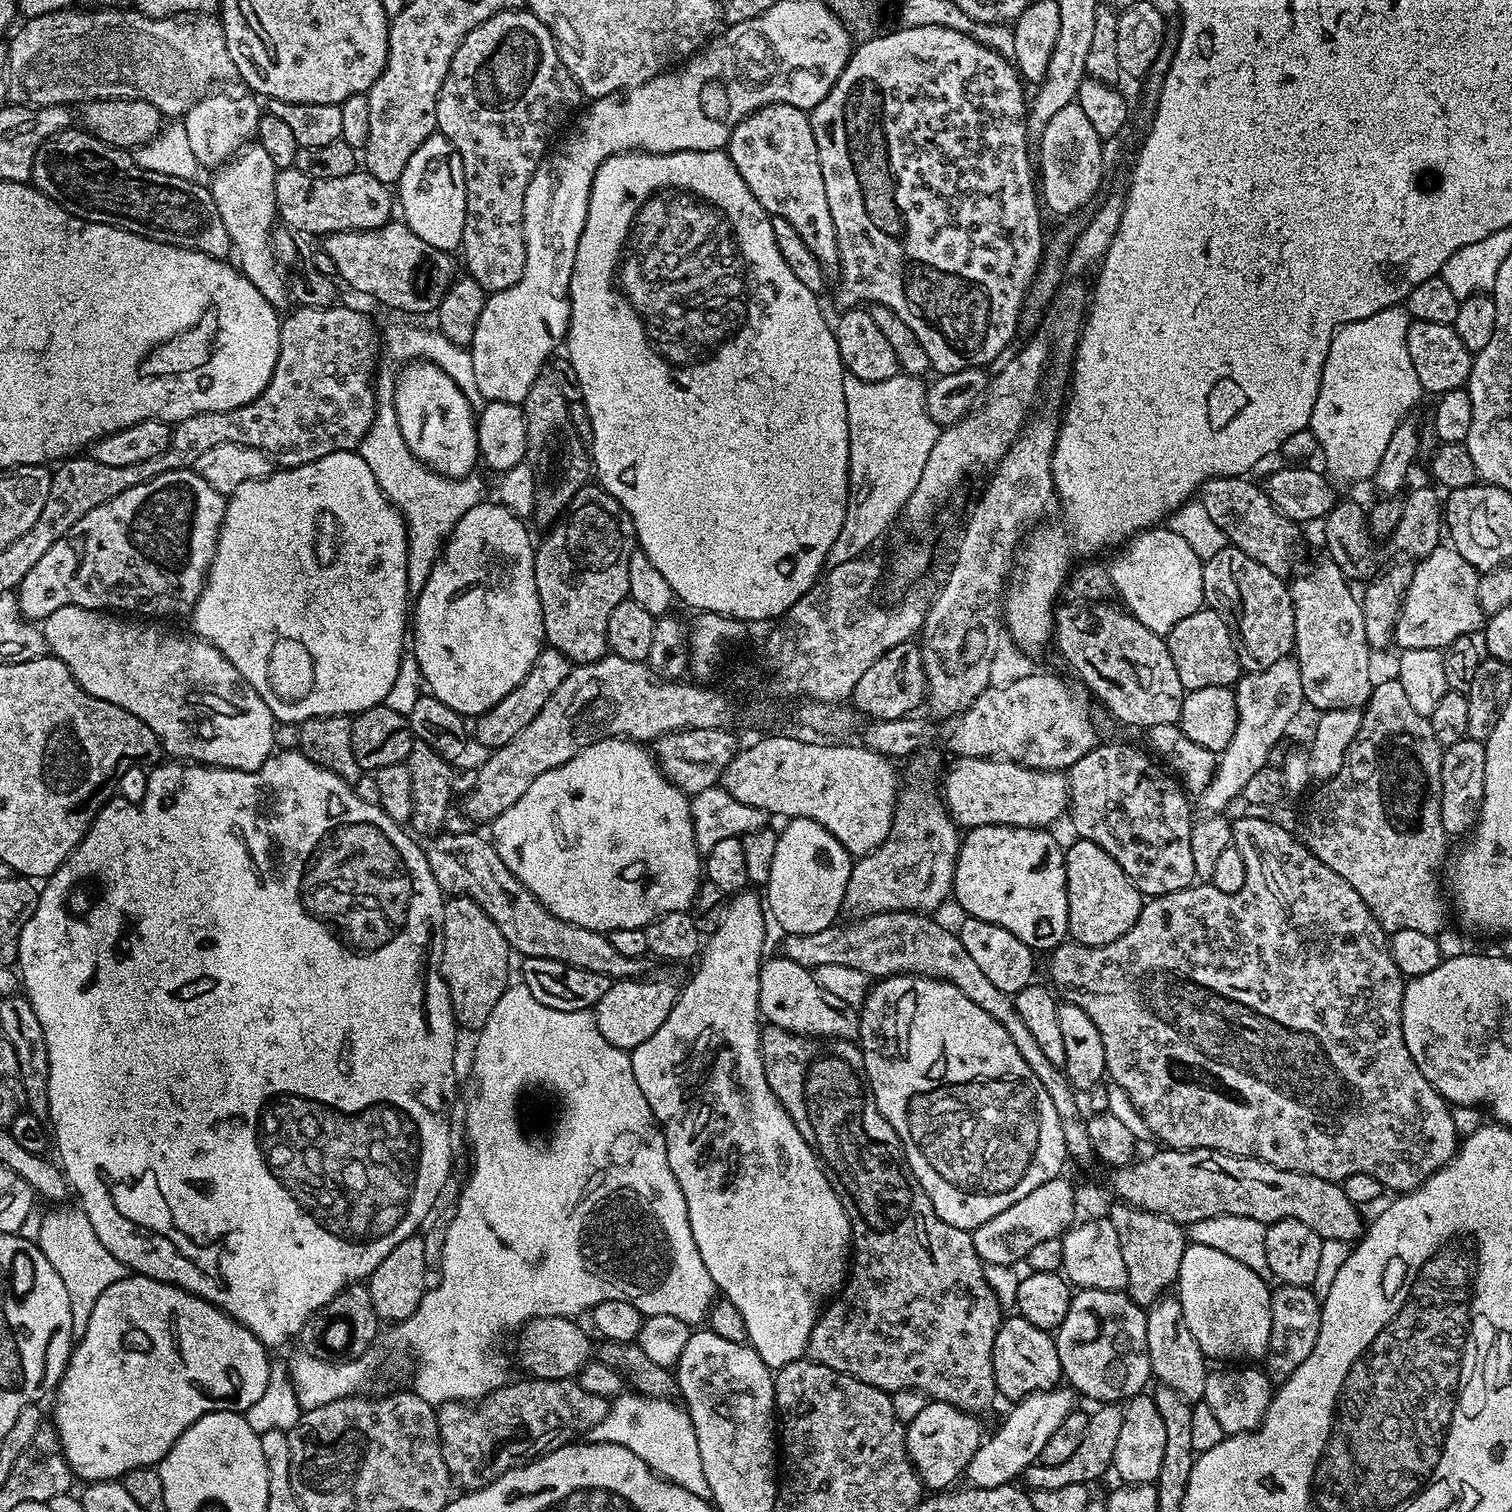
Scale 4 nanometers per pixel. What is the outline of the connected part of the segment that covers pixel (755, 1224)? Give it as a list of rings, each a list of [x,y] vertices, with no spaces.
[[[759,891],[738,892],[727,901],[726,914],[718,930],[714,935],[707,937],[703,945],[692,981],[685,988],[683,985],[679,989],[679,996],[672,1003],[666,1022],[662,1022],[662,1026],[654,1030],[650,1039],[642,1042],[642,1046],[631,1049],[630,1055],[634,1066],[634,1078],[638,1078],[638,1090],[642,1090],[646,1102],[650,1102],[650,1110],[661,1132],[664,1133],[670,1170],[674,1170],[674,1178],[678,1178],[678,1186],[682,1186],[682,1198],[686,1198],[690,1218],[690,1234],[694,1234],[698,1254],[702,1254],[702,1262],[706,1262],[706,1270],[710,1270],[710,1278],[716,1283],[719,1295],[738,1306],[738,1314],[742,1314],[742,1322],[746,1324],[747,1343],[762,1358],[765,1366],[779,1370],[807,1353],[810,1330],[816,1325],[817,1316],[826,1302],[831,1301],[843,1288],[846,1273],[850,1268],[848,1259],[852,1227],[838,1194],[834,1194],[830,1186],[828,1173],[824,1171],[816,1153],[812,1151],[810,1141],[798,1134],[798,1126],[794,1126],[790,1114],[786,1114],[782,1102],[778,1102],[774,1090],[770,1090],[770,1082],[766,1082],[766,1070],[762,1066],[760,1053],[760,965],[765,955],[763,952],[766,908],[762,903],[761,893],[759,896],[756,892]]]

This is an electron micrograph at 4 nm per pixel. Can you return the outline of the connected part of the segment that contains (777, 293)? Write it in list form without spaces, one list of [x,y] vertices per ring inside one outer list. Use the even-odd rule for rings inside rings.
[[[637,150],[637,151],[635,151],[635,152],[622,152],[622,153],[620,153],[620,155],[619,155],[619,156],[612,156],[612,157],[610,157],[610,158],[609,158],[609,159],[608,159],[608,160],[607,160],[607,161],[606,161],[606,162],[602,162],[602,163],[601,163],[601,164],[600,164],[600,169],[598,169],[598,171],[597,171],[597,172],[596,172],[596,173],[595,173],[595,174],[594,174],[594,178],[593,178],[593,179],[592,179],[592,189],[591,189],[591,190],[590,190],[590,202],[589,202],[589,203],[588,203],[588,213],[587,213],[587,214],[586,214],[586,226],[585,226],[585,227],[584,227],[584,229],[583,229],[583,230],[582,230],[582,234],[581,234],[581,235],[580,235],[580,241],[579,241],[579,242],[578,242],[578,254],[577,254],[577,255],[576,255],[576,261],[575,261],[575,262],[574,262],[574,270],[573,270],[573,271],[572,271],[572,277],[571,277],[571,278],[570,278],[570,286],[569,286],[569,287],[568,287],[568,301],[569,301],[569,302],[570,302],[570,318],[569,318],[569,319],[568,319],[568,334],[567,334],[567,337],[566,337],[566,349],[567,349],[567,348],[568,348],[568,354],[566,354],[566,360],[567,360],[567,361],[568,361],[568,362],[569,362],[569,363],[571,363],[571,364],[572,364],[572,366],[573,366],[573,368],[574,368],[574,374],[576,374],[576,375],[577,375],[577,381],[578,381],[578,383],[579,383],[579,385],[580,385],[580,387],[581,387],[581,401],[582,401],[582,402],[583,402],[583,404],[584,404],[584,405],[585,405],[585,406],[586,406],[586,410],[587,410],[587,411],[588,411],[588,413],[589,413],[589,414],[590,414],[590,426],[591,426],[591,427],[592,427],[592,429],[593,429],[593,430],[594,430],[594,438],[593,438],[593,439],[592,439],[592,444],[593,444],[593,445],[594,445],[594,447],[593,447],[593,448],[592,448],[592,449],[591,449],[591,452],[590,452],[590,459],[591,459],[591,462],[592,462],[592,466],[593,466],[593,469],[594,469],[594,476],[595,476],[595,479],[596,479],[596,480],[597,480],[597,481],[598,481],[598,484],[599,484],[599,487],[602,487],[602,488],[605,488],[605,489],[606,489],[606,491],[608,491],[608,492],[609,492],[609,493],[610,493],[610,494],[611,494],[611,495],[612,495],[612,496],[613,496],[613,497],[614,497],[614,499],[616,499],[616,500],[617,500],[617,501],[618,501],[618,503],[620,503],[620,505],[622,505],[622,507],[623,507],[623,508],[625,508],[625,509],[626,509],[626,511],[627,511],[627,512],[628,512],[628,517],[629,517],[629,518],[631,518],[631,520],[632,520],[632,524],[633,524],[633,525],[634,525],[634,526],[635,526],[635,528],[636,528],[636,540],[637,540],[637,541],[638,541],[638,548],[639,548],[639,551],[642,551],[642,552],[644,552],[644,553],[645,553],[645,554],[646,554],[646,558],[650,558],[650,562],[654,562],[654,567],[655,567],[655,568],[657,568],[657,569],[658,569],[658,570],[659,570],[659,571],[660,571],[660,572],[661,572],[661,574],[662,574],[662,578],[666,578],[666,582],[670,582],[670,590],[671,590],[671,591],[672,591],[672,595],[673,595],[673,597],[675,597],[675,599],[676,599],[676,600],[677,600],[677,601],[679,601],[679,600],[681,600],[681,602],[682,602],[682,603],[684,603],[684,604],[689,604],[689,606],[690,606],[690,607],[692,607],[692,608],[696,608],[696,609],[695,609],[695,611],[696,611],[696,612],[697,612],[697,613],[701,613],[701,612],[713,612],[713,613],[714,613],[714,614],[718,614],[718,615],[719,615],[719,616],[729,616],[729,617],[730,617],[730,618],[734,618],[734,619],[735,619],[735,620],[742,620],[742,621],[745,621],[745,622],[753,622],[753,621],[752,621],[752,620],[772,620],[772,619],[773,619],[773,620],[772,620],[772,621],[775,621],[775,620],[776,620],[776,619],[777,619],[777,618],[779,618],[779,617],[781,617],[781,616],[783,616],[783,615],[784,615],[784,613],[785,613],[785,612],[788,612],[788,611],[789,611],[789,610],[790,610],[790,606],[794,606],[794,602],[798,602],[798,598],[802,598],[802,594],[806,594],[806,593],[807,593],[807,592],[809,592],[809,590],[811,590],[811,588],[812,588],[812,587],[814,587],[814,585],[815,585],[815,584],[816,584],[816,581],[817,581],[817,580],[819,580],[819,579],[820,579],[820,577],[821,577],[821,575],[822,575],[822,573],[823,573],[823,572],[824,572],[824,571],[825,571],[825,568],[826,568],[826,565],[827,565],[827,564],[828,564],[828,555],[829,555],[829,554],[830,554],[830,546],[834,546],[834,538],[838,538],[838,530],[842,530],[842,522],[846,522],[846,506],[847,506],[847,505],[848,505],[848,459],[849,459],[849,458],[850,458],[850,442],[849,442],[849,441],[848,441],[848,423],[847,423],[847,422],[846,422],[846,394],[845,394],[845,393],[844,393],[844,378],[845,378],[845,375],[846,375],[846,373],[845,373],[845,370],[844,370],[844,363],[843,363],[843,362],[842,362],[842,358],[841,358],[841,357],[840,357],[840,355],[839,355],[839,354],[838,354],[838,342],[837,342],[837,341],[836,341],[836,334],[835,334],[835,331],[834,331],[834,328],[833,328],[833,325],[832,325],[832,324],[831,324],[831,323],[830,323],[830,320],[829,320],[829,324],[828,324],[828,320],[827,320],[827,318],[826,318],[826,317],[824,317],[824,312],[823,312],[823,310],[822,310],[822,309],[820,309],[820,304],[819,304],[819,302],[818,302],[818,301],[816,301],[816,300],[819,300],[819,299],[818,299],[818,296],[817,296],[817,293],[815,293],[815,292],[811,292],[811,291],[810,291],[810,290],[806,290],[806,286],[802,286],[802,282],[798,282],[798,278],[794,278],[794,270],[790,270],[790,266],[786,266],[786,258],[782,258],[782,254],[781,254],[781,253],[780,253],[780,251],[779,251],[779,250],[778,250],[778,242],[774,242],[774,226],[773,226],[773,225],[772,225],[772,217],[771,217],[771,216],[769,216],[769,215],[768,215],[768,212],[767,212],[767,211],[766,211],[766,209],[764,209],[764,208],[763,208],[763,206],[761,206],[761,205],[760,205],[760,203],[759,203],[759,202],[758,202],[758,198],[754,198],[754,194],[750,194],[750,186],[746,186],[746,182],[745,182],[745,181],[744,181],[744,179],[743,179],[743,178],[742,178],[742,174],[738,174],[738,170],[737,170],[737,169],[736,169],[736,167],[735,167],[735,166],[734,166],[734,162],[733,162],[733,161],[732,161],[732,160],[731,160],[731,158],[729,158],[729,156],[728,156],[728,153],[727,153],[727,151],[724,151],[724,150],[721,150],[721,151],[719,151],[719,152],[642,152],[642,151],[639,151],[639,150]]]

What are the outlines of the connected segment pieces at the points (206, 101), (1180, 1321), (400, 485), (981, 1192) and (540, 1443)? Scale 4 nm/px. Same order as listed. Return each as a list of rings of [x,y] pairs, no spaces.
[[[215,92],[201,96],[195,106],[182,117],[182,123],[186,126],[186,138],[190,141],[194,158],[198,158],[201,166],[208,170],[215,170],[231,160],[255,137],[262,115],[262,108],[256,105],[258,100],[255,95],[231,96],[228,92]]]
[[[1165,1294],[1147,1309],[1147,1314],[1146,1342],[1153,1377],[1157,1381],[1160,1379],[1163,1387],[1174,1390],[1183,1400],[1203,1401],[1210,1368],[1203,1350],[1198,1342],[1194,1342],[1194,1334],[1190,1334],[1190,1326],[1186,1326],[1179,1299],[1175,1295]]]
[[[379,377],[376,389],[376,417],[370,430],[362,438],[358,455],[370,466],[378,486],[386,499],[400,511],[404,525],[408,528],[408,557],[406,558],[406,582],[409,597],[422,594],[422,586],[430,578],[430,570],[440,559],[441,551],[452,535],[454,526],[458,526],[458,518],[466,514],[466,510],[474,510],[474,506],[485,503],[484,480],[477,474],[462,477],[443,476],[435,472],[427,464],[420,461],[406,444],[402,430],[398,426],[398,414],[394,403],[393,377]]]
[[[890,976],[873,983],[867,989],[864,1003],[859,1005],[860,1034],[858,1047],[864,1056],[868,1085],[876,1099],[878,1110],[894,1126],[901,1144],[904,1146],[904,1157],[908,1160],[910,1170],[916,1181],[926,1190],[938,1218],[942,1222],[950,1222],[950,1226],[973,1229],[982,1226],[982,1222],[990,1222],[994,1214],[1002,1214],[1006,1206],[1014,1206],[1018,1198],[1026,1198],[1030,1190],[1038,1190],[1042,1182],[1050,1182],[1055,1176],[1061,1175],[1065,1170],[1064,1160],[1069,1159],[1066,1142],[1062,1138],[1062,1122],[1058,1122],[1058,1114],[1054,1111],[1054,1102],[1050,1102],[1050,1094],[1042,1090],[1042,1082],[1034,1078],[1034,1070],[1026,1066],[1022,1054],[1018,1054],[1018,1046],[1010,1042],[1010,1034],[986,1010],[981,1010],[962,994],[953,984],[945,980],[931,980],[928,976]]]
[[[523,1379],[517,1384],[505,1384],[473,1404],[452,1400],[439,1405],[436,1421],[440,1427],[442,1458],[457,1489],[476,1492],[514,1465],[527,1464],[551,1449],[587,1437],[588,1431],[608,1412],[609,1401],[590,1394],[575,1379]]]

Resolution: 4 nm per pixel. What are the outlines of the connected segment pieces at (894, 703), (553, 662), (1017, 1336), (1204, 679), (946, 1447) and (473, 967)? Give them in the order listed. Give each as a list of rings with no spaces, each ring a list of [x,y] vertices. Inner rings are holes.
[[[909,642],[899,644],[882,654],[866,674],[858,681],[852,691],[851,707],[861,717],[872,720],[900,720],[903,716],[913,715],[919,704],[923,705],[928,691],[928,679],[924,673],[924,663],[919,647]]]
[[[551,646],[541,647],[538,658],[534,662],[534,666],[530,666],[524,681],[518,686],[514,686],[514,690],[510,690],[510,694],[506,694],[506,698],[502,698],[502,702],[498,702],[481,716],[475,717],[475,743],[477,740],[482,747],[488,748],[487,750],[506,746],[506,742],[510,742],[510,738],[515,738],[519,732],[526,730],[526,726],[530,726],[530,721],[537,716],[538,710],[542,710],[542,706],[546,706],[546,702],[554,695],[554,690],[558,690],[558,686],[562,686],[562,682],[566,682],[573,667],[572,661],[566,658],[566,654],[562,654]]]
[[[1012,1314],[1009,1320],[1007,1317],[1001,1323],[994,1338],[992,1365],[996,1391],[1001,1397],[1005,1396],[1008,1402],[1022,1400],[1035,1392],[1047,1392],[1062,1380],[1055,1339],[1038,1326],[1023,1320],[1019,1314]]]
[[[1205,606],[1190,614],[1190,618],[1182,618],[1168,632],[1166,643],[1185,693],[1202,690],[1202,686],[1232,686],[1242,675],[1232,629],[1212,608]]]
[[[941,1400],[925,1403],[924,1409],[914,1418],[914,1422],[906,1425],[904,1437],[908,1447],[908,1456],[912,1460],[916,1472],[920,1476],[920,1483],[928,1490],[948,1490],[957,1483],[956,1479],[963,1477],[968,1471],[970,1458],[978,1450],[982,1433],[975,1415],[963,1412]]]
[[[453,896],[445,899],[444,902],[444,918],[438,925],[438,944],[439,940],[440,975],[444,977],[448,987],[452,1003],[452,1017],[455,1018],[461,1029],[482,1029],[486,1026],[486,1018],[490,1018],[494,1006],[498,1006],[498,998],[502,998],[502,994],[510,987],[510,979],[508,980],[510,949],[506,938],[502,938],[502,930],[498,930],[498,926],[494,926],[494,922],[490,922],[486,910],[482,910],[482,906],[478,906],[478,902],[474,902],[468,896]]]

